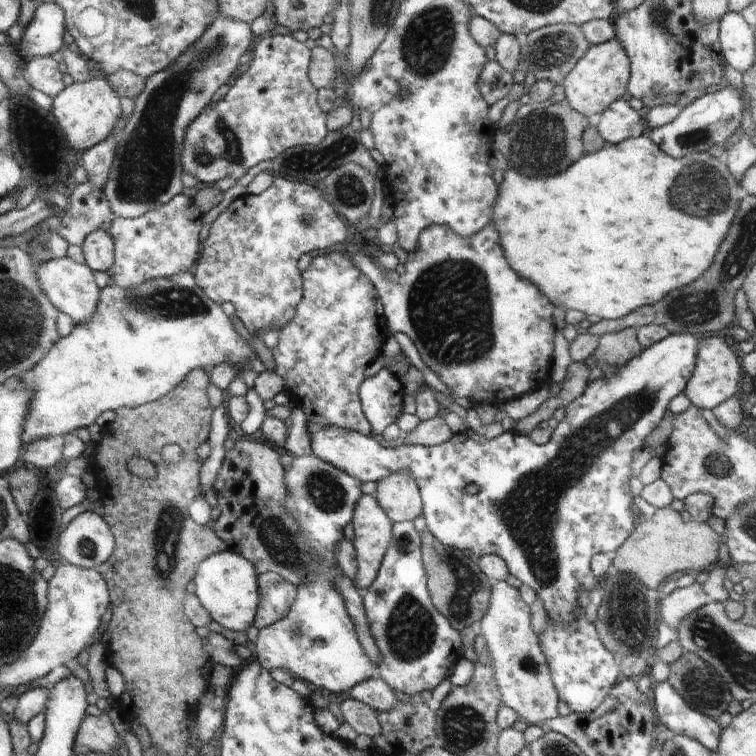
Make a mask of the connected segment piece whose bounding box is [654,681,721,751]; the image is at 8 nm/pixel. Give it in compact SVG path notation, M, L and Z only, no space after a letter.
M667 681L658 683L654 688L654 705L658 723L666 726L674 735L695 739L698 743L704 744L708 751L717 750L721 734L720 726L712 718L690 708Z

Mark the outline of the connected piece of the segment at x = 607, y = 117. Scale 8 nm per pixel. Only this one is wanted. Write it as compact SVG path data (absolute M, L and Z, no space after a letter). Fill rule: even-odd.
M618 99L610 108L602 113L600 122L595 127L601 140L607 145L619 145L628 139L628 136L642 135L640 116L634 112L626 99ZM634 126L634 134L632 134Z

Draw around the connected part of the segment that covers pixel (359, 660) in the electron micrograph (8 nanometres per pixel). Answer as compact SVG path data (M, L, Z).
M314 454L293 457L289 468L284 469L284 485L286 495L283 506L293 515L298 526L299 536L303 541L303 554L309 558L307 579L295 586L297 592L289 612L281 620L271 626L260 629L256 640L256 659L261 666L271 669L288 670L295 679L311 683L332 692L346 692L354 686L372 678L380 678L379 668L367 658L362 644L359 643L358 632L351 616L347 612L347 604L333 586L333 568L338 568L336 548L345 538L342 530L350 524L355 514L356 500L362 496L362 482L346 472L340 471L331 463L326 463Z

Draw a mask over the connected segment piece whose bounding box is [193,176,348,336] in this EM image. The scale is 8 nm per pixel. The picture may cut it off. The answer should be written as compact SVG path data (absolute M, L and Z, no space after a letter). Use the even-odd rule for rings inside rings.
M281 176L274 178L274 183L268 190L264 190L261 194L244 194L237 200L234 200L230 206L228 206L212 224L210 228L210 234L204 242L203 257L200 258L199 266L196 266L196 271L193 272L196 282L198 282L199 288L208 296L208 298L214 300L216 303L222 305L225 302L229 302L234 305L236 309L235 315L244 323L246 329L250 335L254 336L254 333L259 328L266 328L270 324L275 324L278 328L282 329L295 314L297 305L302 301L302 276L300 276L300 270L298 270L298 260L302 254L308 254L316 250L325 250L334 247L334 244L344 244L348 242L348 228L344 226L342 218L334 212L335 208L325 197L322 188L317 184L302 183L295 179L284 179Z

